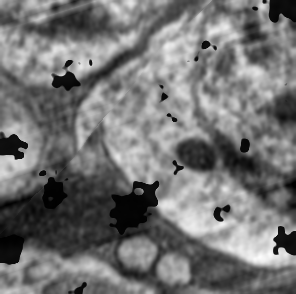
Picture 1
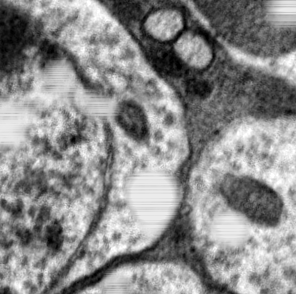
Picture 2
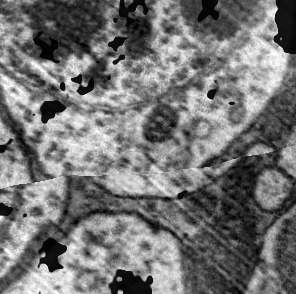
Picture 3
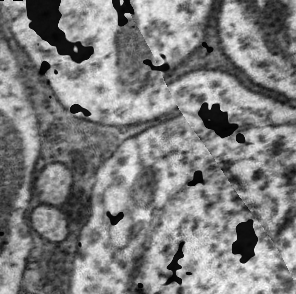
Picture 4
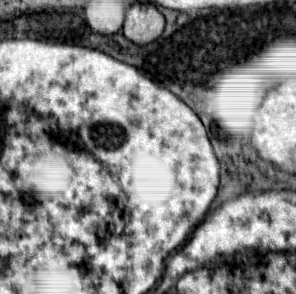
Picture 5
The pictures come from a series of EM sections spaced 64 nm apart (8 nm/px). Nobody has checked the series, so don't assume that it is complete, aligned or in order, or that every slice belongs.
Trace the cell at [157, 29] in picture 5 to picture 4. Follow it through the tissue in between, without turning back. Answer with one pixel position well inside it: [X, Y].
[54, 181]

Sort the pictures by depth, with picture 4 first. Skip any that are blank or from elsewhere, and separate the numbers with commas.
4, 2, 3, 1, 5

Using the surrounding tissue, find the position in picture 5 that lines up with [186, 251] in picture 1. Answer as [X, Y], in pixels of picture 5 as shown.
[97, 38]

